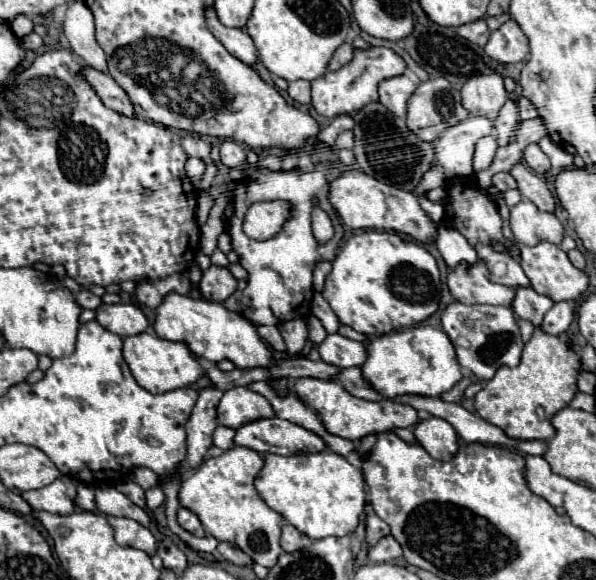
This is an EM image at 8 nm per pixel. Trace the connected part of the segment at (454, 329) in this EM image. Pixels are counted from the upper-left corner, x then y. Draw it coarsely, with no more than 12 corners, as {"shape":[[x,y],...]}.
{"shape":[[453,302],[441,316],[461,368],[489,380],[523,340],[505,306]]}

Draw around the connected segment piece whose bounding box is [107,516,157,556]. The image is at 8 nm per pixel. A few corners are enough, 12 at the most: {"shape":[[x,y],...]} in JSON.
{"shape":[[109,516],[119,546],[155,554],[153,534],[131,518]]}

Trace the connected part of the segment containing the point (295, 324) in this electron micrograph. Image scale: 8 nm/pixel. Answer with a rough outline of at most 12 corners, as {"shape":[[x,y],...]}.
{"shape":[[303,318],[283,322],[277,328],[289,354],[301,354],[307,342]]}

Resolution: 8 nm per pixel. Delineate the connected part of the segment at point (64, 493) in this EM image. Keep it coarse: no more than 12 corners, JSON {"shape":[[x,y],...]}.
{"shape":[[61,474],[21,498],[33,508],[53,514],[75,510],[77,482]]}

